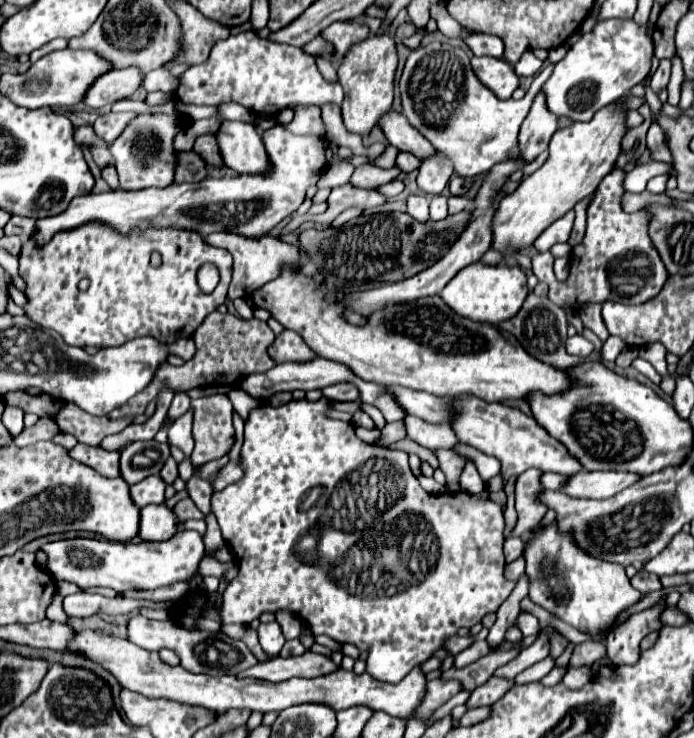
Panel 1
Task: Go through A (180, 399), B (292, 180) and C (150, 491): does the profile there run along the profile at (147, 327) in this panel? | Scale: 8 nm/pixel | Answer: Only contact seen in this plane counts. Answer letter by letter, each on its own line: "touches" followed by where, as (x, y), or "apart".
A: apart
B: touches (118, 231)
C: apart

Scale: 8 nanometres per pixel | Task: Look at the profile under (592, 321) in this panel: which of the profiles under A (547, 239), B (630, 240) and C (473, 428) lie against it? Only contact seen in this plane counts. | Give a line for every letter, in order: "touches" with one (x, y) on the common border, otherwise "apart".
A: apart
B: touches (588, 302)
C: apart

